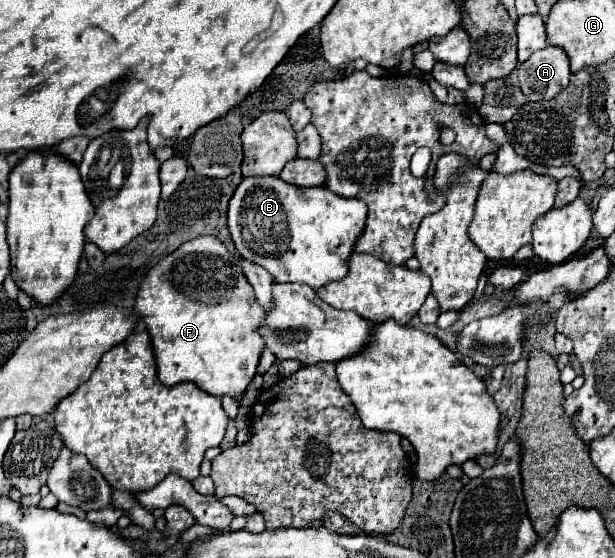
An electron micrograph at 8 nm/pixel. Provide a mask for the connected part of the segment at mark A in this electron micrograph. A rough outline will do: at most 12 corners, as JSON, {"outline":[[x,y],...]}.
{"outline":[[534,52],[518,66],[530,102],[554,98],[570,80],[566,52]]}

